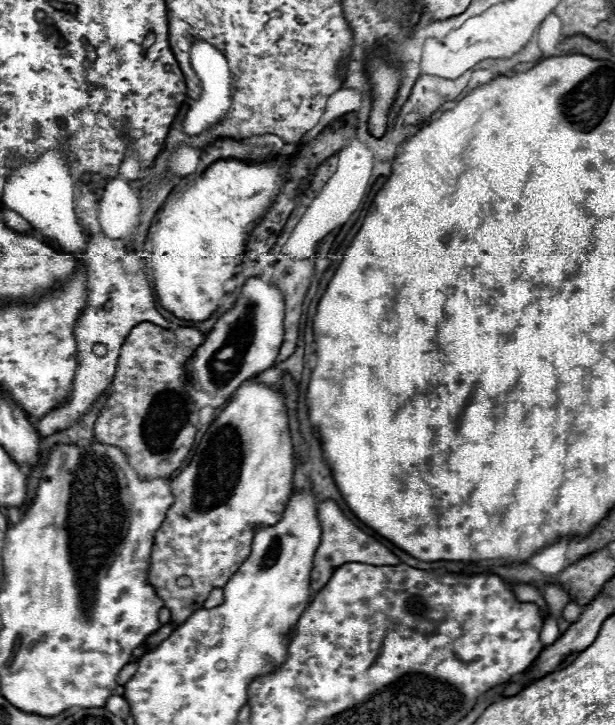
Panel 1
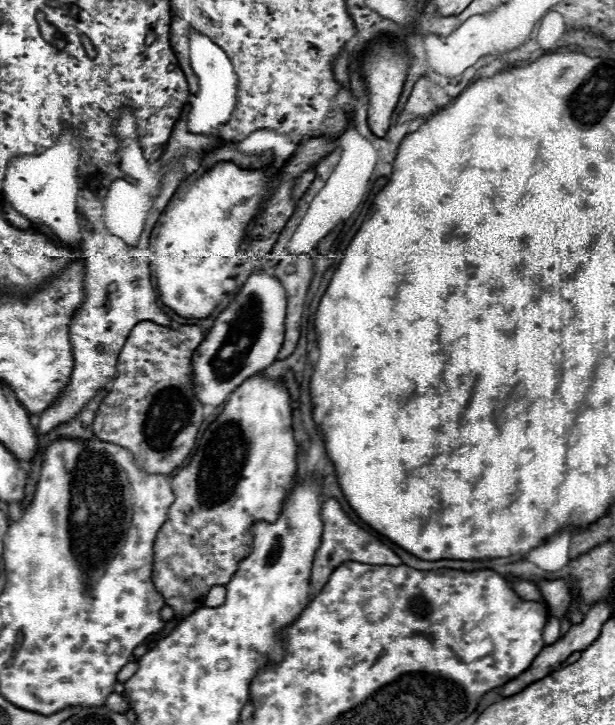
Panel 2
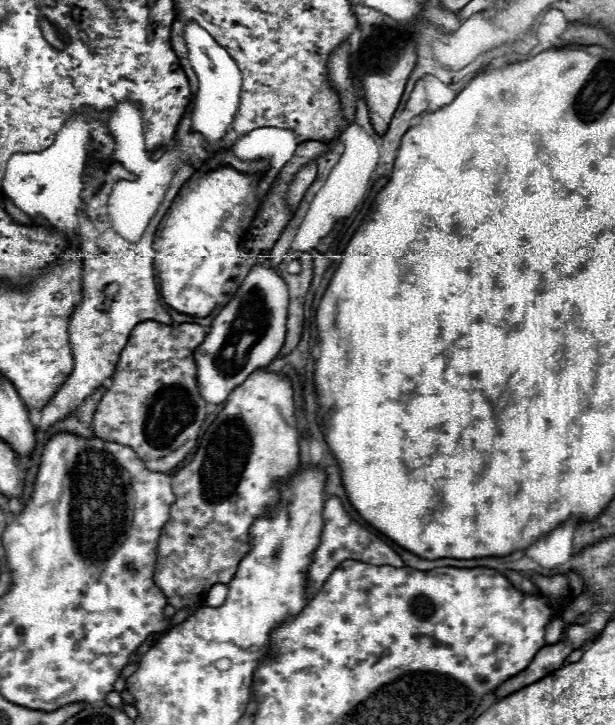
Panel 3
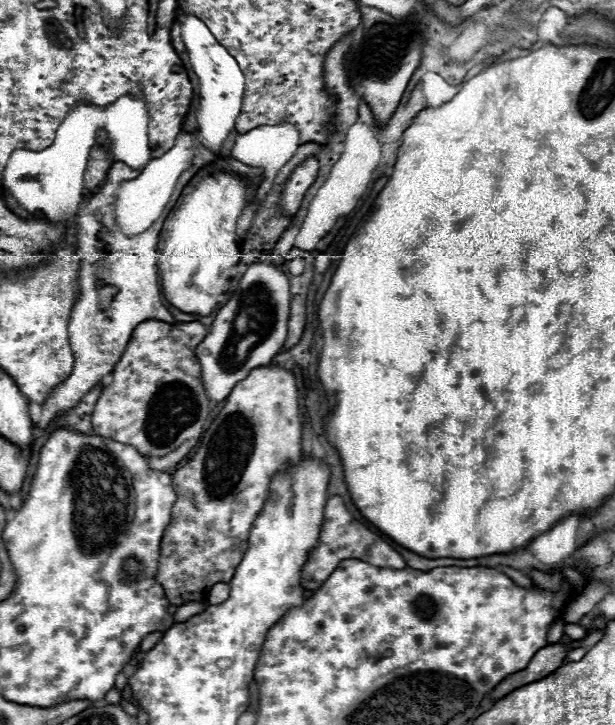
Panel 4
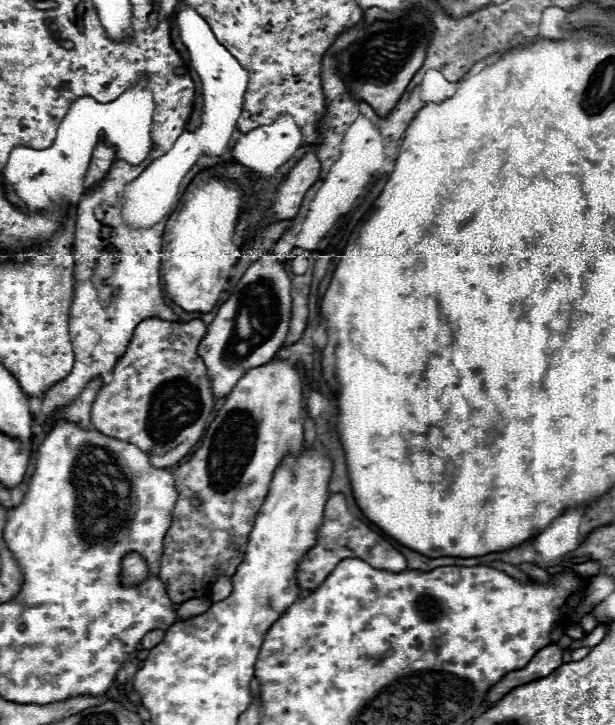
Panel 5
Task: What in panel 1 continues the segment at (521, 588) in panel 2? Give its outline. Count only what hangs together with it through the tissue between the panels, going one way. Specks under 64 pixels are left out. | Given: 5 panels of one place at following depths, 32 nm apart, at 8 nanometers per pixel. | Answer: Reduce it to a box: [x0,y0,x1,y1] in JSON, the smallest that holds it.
[513,584,548,614]

